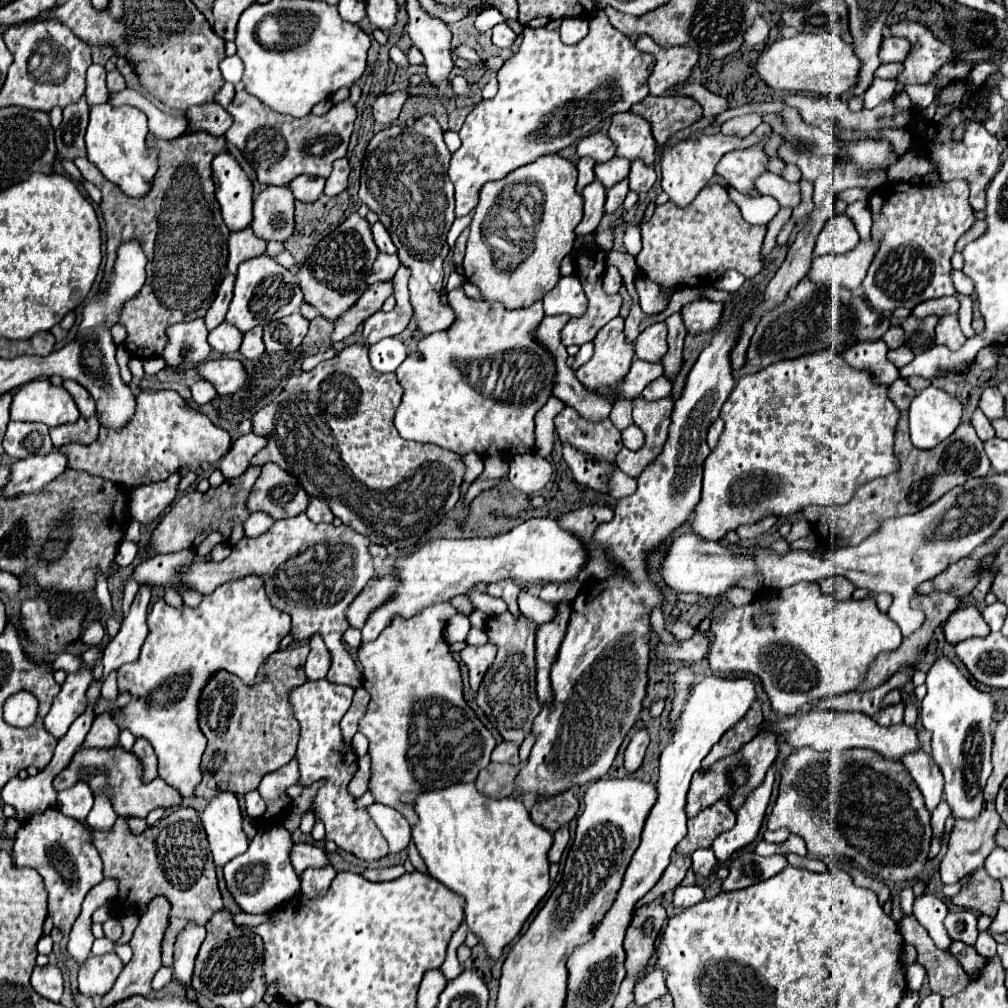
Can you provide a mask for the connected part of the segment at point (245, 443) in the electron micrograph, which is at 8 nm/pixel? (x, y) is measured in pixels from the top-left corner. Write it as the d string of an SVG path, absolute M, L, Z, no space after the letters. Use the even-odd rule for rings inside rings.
M247 434L247 436L241 436L231 448L229 452L219 460L219 470L223 474L225 480L231 480L231 478L237 478L241 476L247 468L249 468L249 462L251 458L265 446L265 438L259 438L257 434Z

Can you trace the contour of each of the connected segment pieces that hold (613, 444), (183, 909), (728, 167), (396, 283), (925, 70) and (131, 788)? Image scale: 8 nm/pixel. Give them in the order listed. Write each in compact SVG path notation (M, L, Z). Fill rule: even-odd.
M565 406L555 416L555 430L563 442L569 442L577 450L605 458L609 462L613 462L615 454L623 448L621 432L609 419L589 422L571 410L571 406Z
M193 808L169 812L139 836L133 836L127 822L117 818L111 830L93 832L91 840L103 860L103 876L119 882L119 894L111 902L117 918L121 918L125 910L133 910L141 916L155 896L165 896L169 900L171 910L163 936L163 966L173 966L173 944L177 932L183 930L187 922L205 926L211 914L223 908L217 888L215 864L211 850L207 850L207 834L203 834L197 812Z
M761 146L751 150L735 150L725 154L717 164L717 174L723 176L735 190L749 196L753 190L753 182L759 174L767 172L767 156Z
M399 266L395 278L393 278L393 290L395 290L395 308L391 312L375 312L371 318L365 320L363 326L363 338L367 344L375 344L387 336L401 334L407 324L411 322L413 308L409 304L409 290L407 290L407 270Z
M899 22L899 26L891 26L891 36L903 36L911 42L909 57L903 62L905 70L898 76L897 82L907 84L929 84L937 70L953 60L953 50L935 42L923 26L915 26L915 22Z
M115 748L115 750L79 750L71 758L69 766L59 776L55 776L53 786L55 786L55 790L65 790L67 786L73 786L79 778L83 778L83 780L89 782L91 790L107 790L113 796L115 812L123 818L147 818L147 814L151 810L159 808L159 806L171 808L171 806L177 806L181 802L181 794L171 790L171 786L167 786L161 778L155 778L153 782L143 784L141 776L143 776L143 770L141 770L141 764L139 764L139 760L135 758L133 752L125 752L123 748ZM81 766L107 766L109 776L103 776L103 774L83 776L79 772Z

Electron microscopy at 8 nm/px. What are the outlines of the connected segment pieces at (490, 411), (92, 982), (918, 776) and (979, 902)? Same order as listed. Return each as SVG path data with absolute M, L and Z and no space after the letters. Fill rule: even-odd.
M455 288L455 290L448 292L447 298L449 298L451 308L453 308L455 314L457 314L455 324L453 324L449 330L445 330L445 332L435 332L435 334L423 336L423 338L419 340L419 344L417 344L417 350L411 352L411 354L403 360L403 364L397 368L397 380L399 380L399 384L401 384L403 390L405 390L405 394L403 394L403 402L401 402L399 410L397 410L397 414L395 414L395 426L397 426L399 434L401 434L401 438L405 438L405 440L415 440L415 442L423 442L423 444L425 444L425 442L429 442L429 444L437 444L437 446L441 446L441 448L447 448L447 450L453 450L453 452L459 452L459 454L477 452L477 454L485 456L485 454L495 454L495 452L497 452L497 454L503 454L503 456L511 456L511 454L531 452L531 450L535 448L535 432L533 432L535 428L533 428L533 418L535 418L537 410L539 410L539 408L547 402L547 398L551 396L551 382L553 382L553 378L555 378L555 368L553 368L553 362L551 362L551 354L547 354L547 350L543 350L543 348L531 338L531 330L533 330L533 326L539 324L541 318L543 318L541 302L535 302L535 304L531 304L531 306L527 306L527 308L509 310L509 308L505 308L501 302L489 302L489 306L487 306L487 302L471 300L471 298L465 296L464 291L461 290L461 288ZM503 354L505 354L505 366L511 366L511 368L513 368L513 370L509 372L511 376L505 380L505 402L495 400L495 398L491 398L491 396L483 396L483 394L479 392L479 388L481 388L481 380L485 378L485 374L481 376L481 366L483 366L483 362L491 360L493 356L503 356Z
M115 952L103 956L89 956L79 970L79 992L89 998L107 994L121 970L123 962Z
M915 750L911 754L903 754L901 762L909 770L919 790L923 792L927 810L935 810L943 796L943 774L939 766L935 766L935 760L931 758L931 754L923 750Z
M977 868L971 872L971 880L959 890L957 896L951 898L951 902L959 908L971 908L989 918L995 918L997 906L1001 902L999 880L991 878L985 868Z

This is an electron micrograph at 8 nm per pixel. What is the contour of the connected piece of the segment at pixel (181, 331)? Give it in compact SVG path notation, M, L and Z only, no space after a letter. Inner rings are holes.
M203 318L173 324L165 330L165 334L167 344L163 350L163 360L173 368L177 368L183 362L201 364L211 352L211 346L207 344L207 328Z

